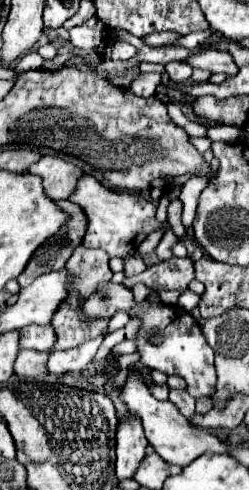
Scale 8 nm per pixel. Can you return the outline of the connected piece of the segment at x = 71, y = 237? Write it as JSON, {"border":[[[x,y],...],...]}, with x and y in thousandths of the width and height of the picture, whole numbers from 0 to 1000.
{"border":[[[277,406],[229,410],[229,414],[253,431],[269,431],[285,439],[285,451],[269,455],[269,463],[253,463],[237,471],[237,480],[221,480],[213,492],[181,496],[173,504],[157,504],[157,512],[141,512],[141,520],[124,524],[124,537],[108,537],[100,553],[68,565],[84,586],[108,586],[133,569],[149,569],[173,557],[253,549],[269,529],[285,524],[293,508],[309,500],[325,500],[325,492],[349,476],[349,439],[341,439],[341,431],[317,418],[285,414]]]}

